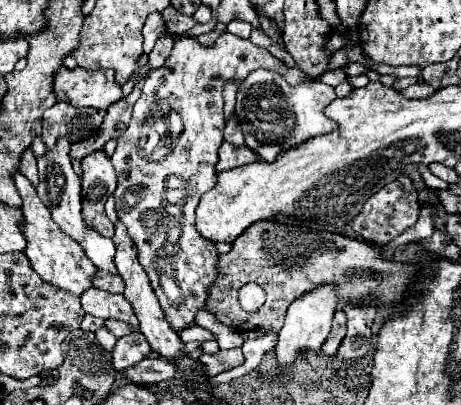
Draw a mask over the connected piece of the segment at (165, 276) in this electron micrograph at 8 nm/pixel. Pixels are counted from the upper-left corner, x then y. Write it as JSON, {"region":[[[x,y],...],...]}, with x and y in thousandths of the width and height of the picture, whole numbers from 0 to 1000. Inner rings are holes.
{"region":[[[497,79],[479,84],[462,119],[440,119],[419,94],[384,99],[358,158],[332,173],[315,198],[306,242],[293,252],[280,316],[271,336],[254,346],[254,365],[241,385],[254,425],[254,533],[293,593],[302,612],[302,647],[323,677],[367,810],[384,825],[423,800],[423,775],[432,765],[449,765],[453,716],[475,681],[471,607],[427,573],[423,514],[432,489],[471,454],[471,370],[484,351],[488,316],[479,227],[492,202],[531,198],[540,178],[557,168],[614,183],[631,207],[662,202],[662,183],[644,163],[623,168],[575,119]],[[332,262],[367,262],[367,272],[384,272],[401,311],[393,341],[375,351],[375,370],[358,400],[323,400],[323,390],[306,390],[306,370],[297,370],[297,351],[306,351],[297,331],[306,331],[306,311],[315,311],[315,291],[332,281]],[[362,696],[375,701],[388,731],[358,726],[358,716],[367,716],[358,711],[367,706]]]}

